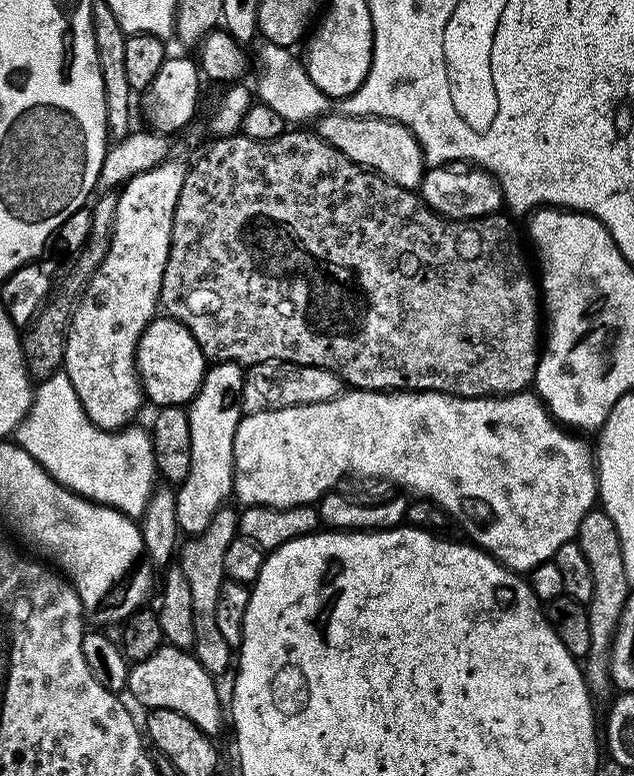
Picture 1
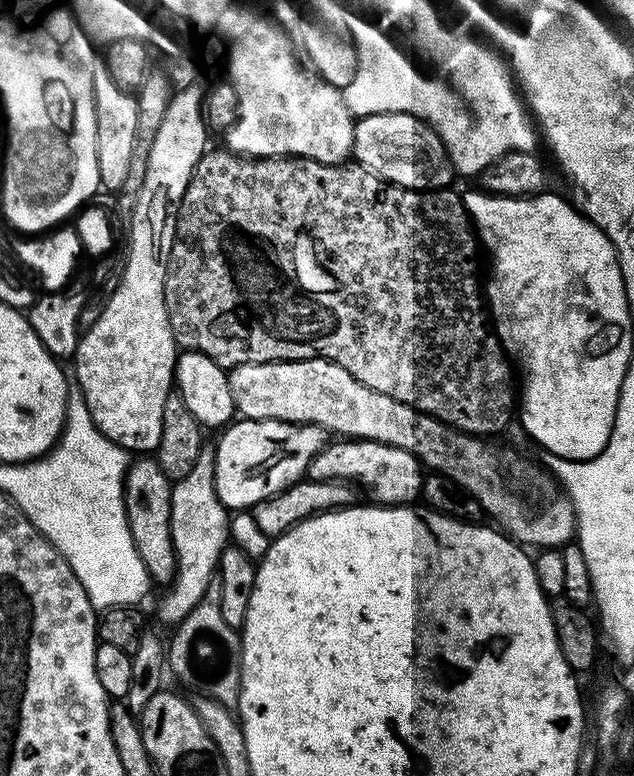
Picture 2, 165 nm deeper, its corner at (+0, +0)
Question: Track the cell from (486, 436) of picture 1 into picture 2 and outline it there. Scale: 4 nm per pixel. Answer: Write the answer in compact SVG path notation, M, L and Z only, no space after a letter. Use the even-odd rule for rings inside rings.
M240 418L229 423L219 436L220 441L214 444L216 493L229 510L251 509L253 504L305 479L310 462L326 443L323 428L313 424L291 424L277 420Z

